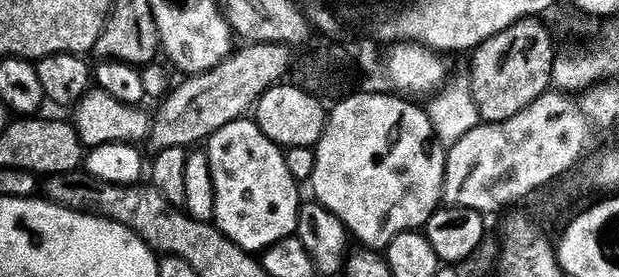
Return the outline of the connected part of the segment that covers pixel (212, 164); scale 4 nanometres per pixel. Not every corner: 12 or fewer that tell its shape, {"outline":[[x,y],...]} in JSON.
{"outline":[[242,116],[207,139],[184,207],[245,253],[297,232],[301,202],[278,141]]}

